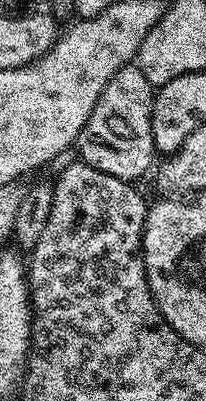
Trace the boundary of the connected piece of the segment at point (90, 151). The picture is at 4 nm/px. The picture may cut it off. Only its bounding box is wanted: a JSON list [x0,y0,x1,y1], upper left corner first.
[76,65,156,181]

